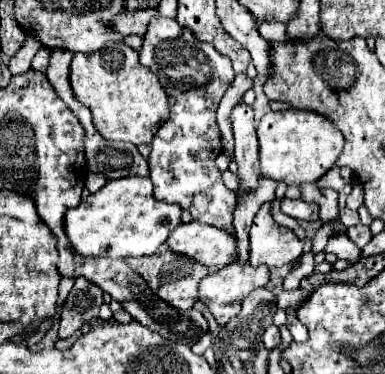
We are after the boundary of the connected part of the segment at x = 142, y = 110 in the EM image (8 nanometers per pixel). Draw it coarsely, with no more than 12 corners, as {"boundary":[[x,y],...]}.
{"boundary":[[126,44],[74,54],[106,140],[150,144],[170,104]]}

